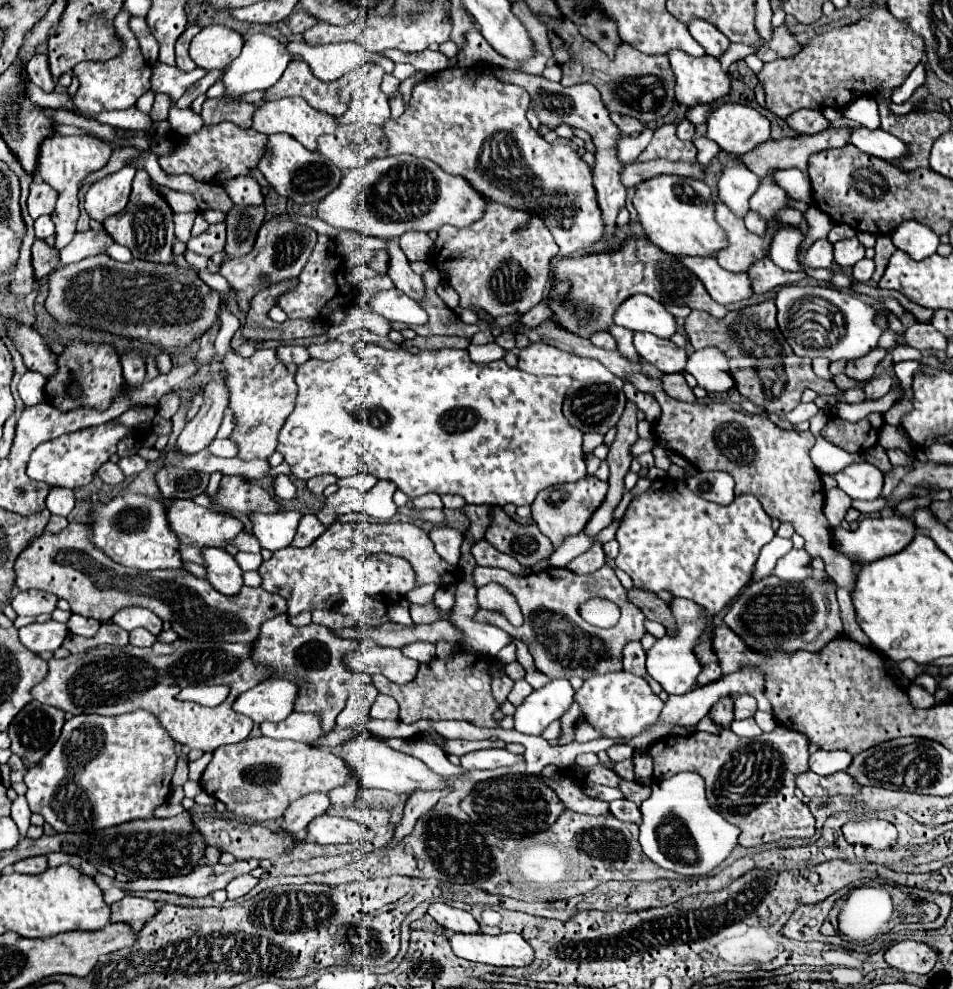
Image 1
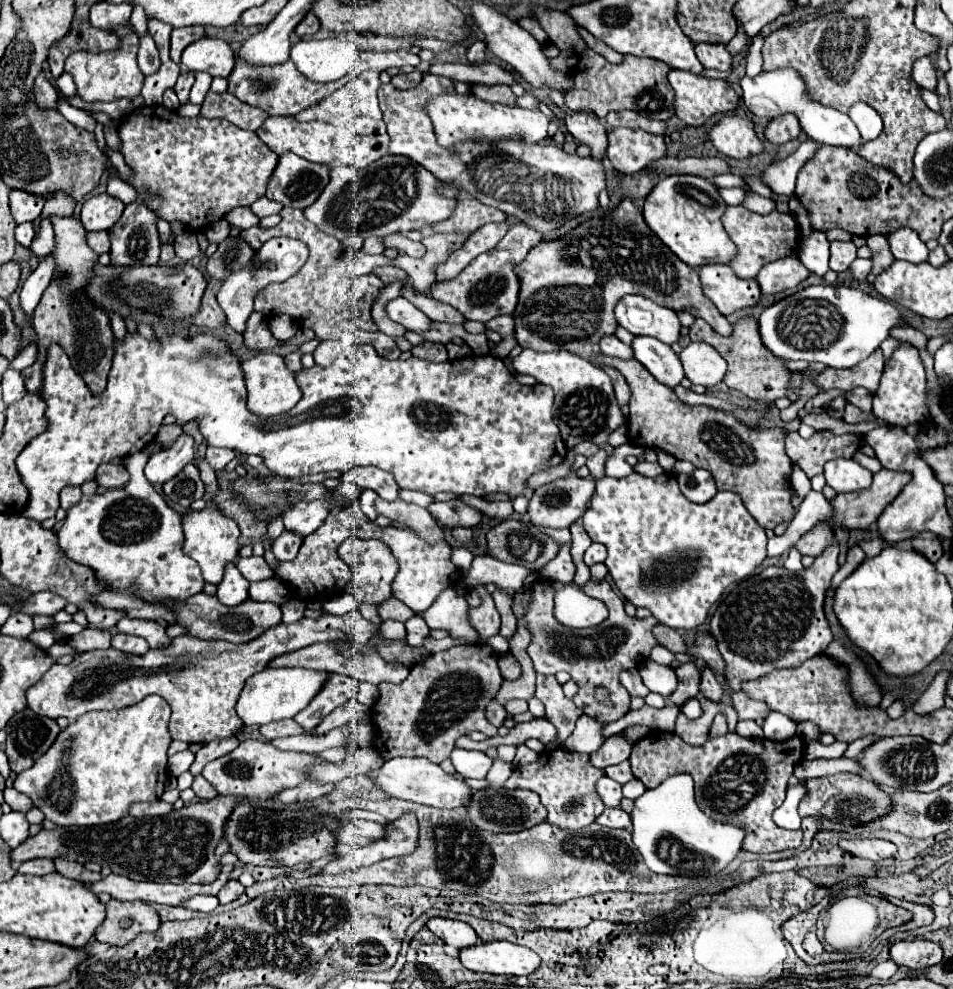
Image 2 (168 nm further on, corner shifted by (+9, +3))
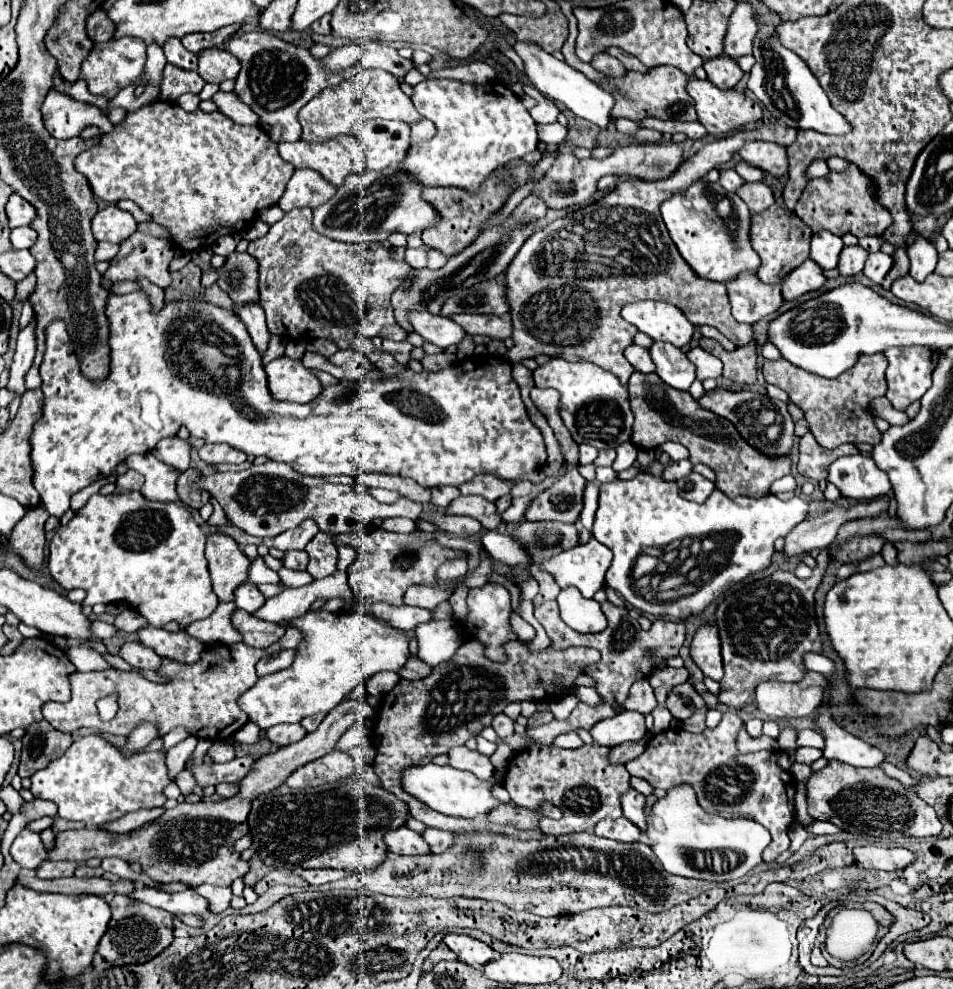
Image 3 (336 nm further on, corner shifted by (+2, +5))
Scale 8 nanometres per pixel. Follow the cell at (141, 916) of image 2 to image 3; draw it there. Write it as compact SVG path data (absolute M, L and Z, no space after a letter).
M114 895L110 901L112 909L112 919L108 923L108 931L100 939L98 953L112 961L112 963L138 963L138 961L148 961L150 957L156 957L170 941L174 939L172 931L172 913L152 907L148 903L142 903L138 899L126 897L126 895Z

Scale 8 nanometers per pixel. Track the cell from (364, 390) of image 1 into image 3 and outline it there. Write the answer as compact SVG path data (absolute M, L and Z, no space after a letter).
M140 291L140 293L130 293L130 295L110 293L108 305L106 305L106 315L110 319L110 349L112 349L110 357L112 357L112 363L110 363L110 375L104 381L92 381L90 383L90 379L86 379L80 373L80 365L78 365L78 359L74 355L72 343L68 339L64 321L54 321L46 329L46 353L44 353L44 361L40 365L40 377L42 377L40 389L44 391L44 409L42 409L42 419L34 425L34 431L30 437L30 443L32 443L30 459L32 459L32 467L34 467L34 477L32 477L34 487L40 493L40 505L38 507L46 509L52 517L62 517L70 509L70 497L74 493L78 493L80 489L88 487L94 481L108 477L114 471L114 467L120 461L124 461L126 457L130 457L132 453L150 453L160 439L176 435L180 425L184 425L192 437L202 437L206 443L226 443L238 451L244 451L246 455L254 455L254 457L264 455L272 461L288 463L292 469L296 469L302 475L316 475L316 477L352 475L352 477L360 477L366 471L394 473L394 475L410 477L422 487L436 487L436 485L460 487L462 483L470 481L472 477L476 477L480 473L490 473L502 481L518 481L524 475L538 471L546 463L546 457L548 457L542 433L532 423L528 409L520 399L520 389L518 389L516 381L512 379L510 363L504 357L472 355L472 357L464 359L462 363L448 367L448 369L442 369L442 371L426 371L424 369L422 373L416 373L410 367L404 367L400 373L390 375L390 377L386 377L376 365L372 365L368 379L364 379L364 381L338 381L336 385L324 387L322 393L314 401L310 401L306 405L296 405L296 403L280 403L280 401L270 399L270 393L266 389L266 373L262 369L262 355L254 347L250 335L246 333L246 327L242 327L242 321L232 311L220 309L220 307L204 303L204 301L178 301L178 303L164 305L160 313L150 313L148 297L144 291Z

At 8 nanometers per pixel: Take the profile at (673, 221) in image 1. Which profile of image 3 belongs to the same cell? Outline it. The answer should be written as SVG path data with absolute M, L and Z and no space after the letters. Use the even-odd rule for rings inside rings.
M698 179L684 191L684 195L676 193L662 201L660 211L680 255L700 277L724 283L730 281L730 277L736 277L740 271L756 273L760 257L748 239L750 211L736 193L728 193L720 183ZM722 201L730 203L730 211L724 215L720 215L716 209Z

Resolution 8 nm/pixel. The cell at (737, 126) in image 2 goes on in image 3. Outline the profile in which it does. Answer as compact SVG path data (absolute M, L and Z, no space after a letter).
M746 141L742 145L742 149L738 151L738 155L762 169L762 171L770 171L772 175L784 175L788 171L788 161L786 161L786 147L778 145L778 143L764 143L764 141Z

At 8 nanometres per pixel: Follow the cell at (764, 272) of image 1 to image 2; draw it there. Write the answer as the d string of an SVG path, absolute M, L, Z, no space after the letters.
M797 255L767 263L759 275L757 275L757 283L761 287L763 293L781 293L785 289L797 287L801 281L805 281L809 277L809 271L803 267L803 263L797 259Z

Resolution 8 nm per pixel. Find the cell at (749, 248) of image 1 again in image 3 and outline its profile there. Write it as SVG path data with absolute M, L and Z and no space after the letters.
M772 205L770 209L752 215L752 219L750 219L750 241L752 241L754 251L762 259L762 263L756 271L760 281L762 283L778 283L778 281L782 281L782 277L790 269L794 269L798 263L808 259L810 237L812 237L810 227L806 227L798 215L794 215L788 209L784 211L780 205Z

